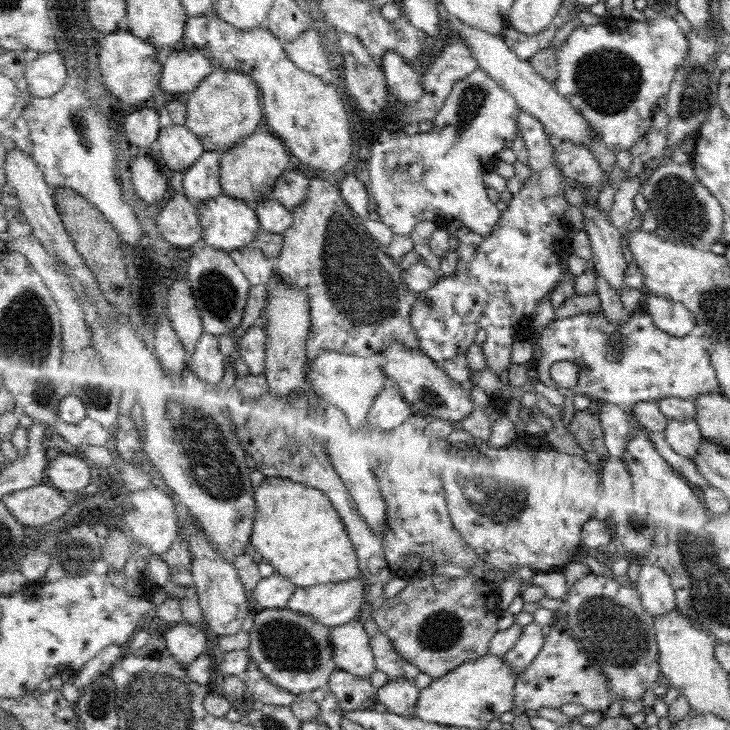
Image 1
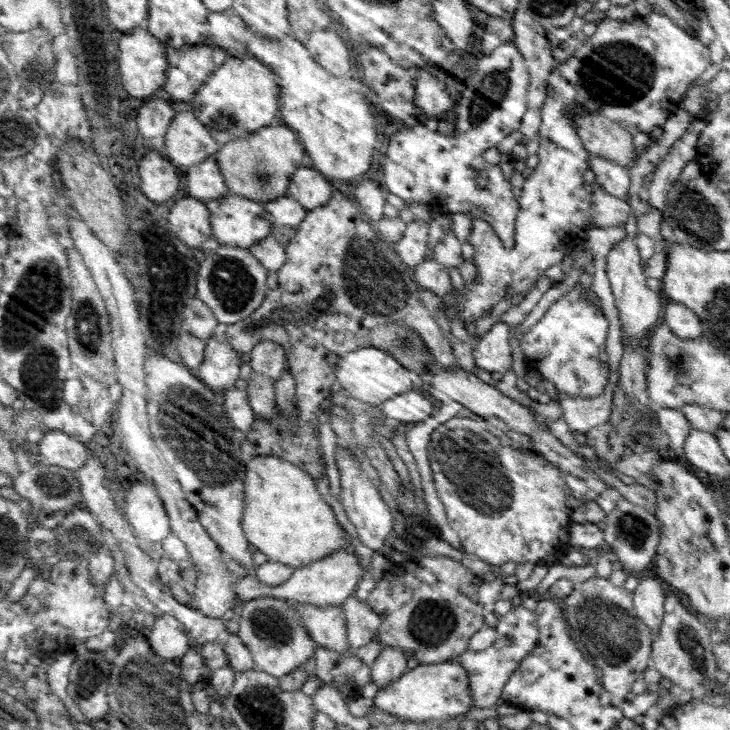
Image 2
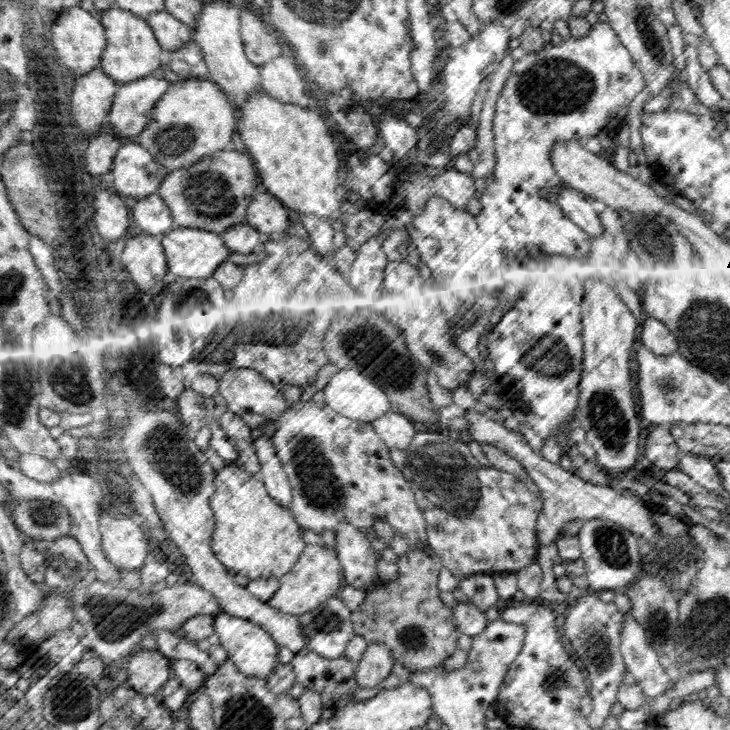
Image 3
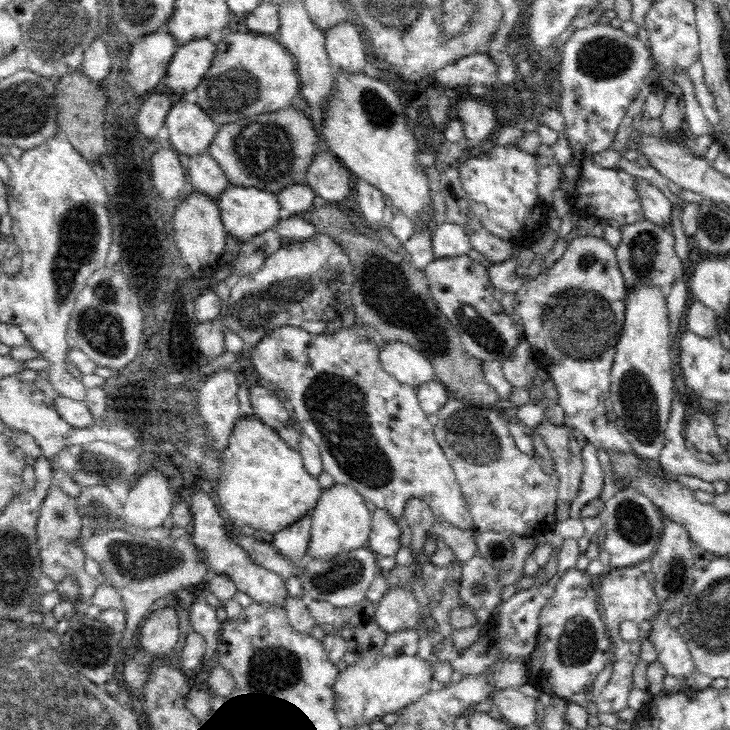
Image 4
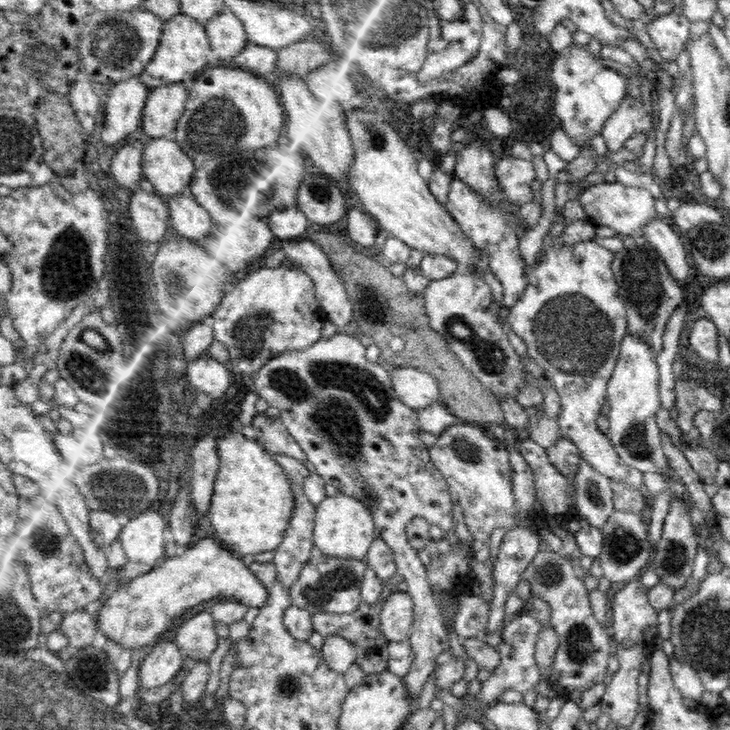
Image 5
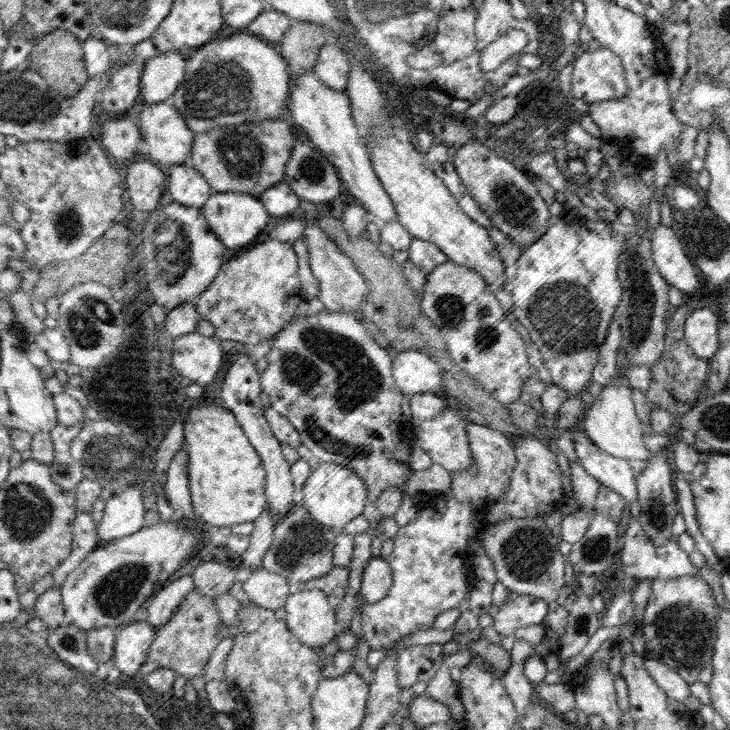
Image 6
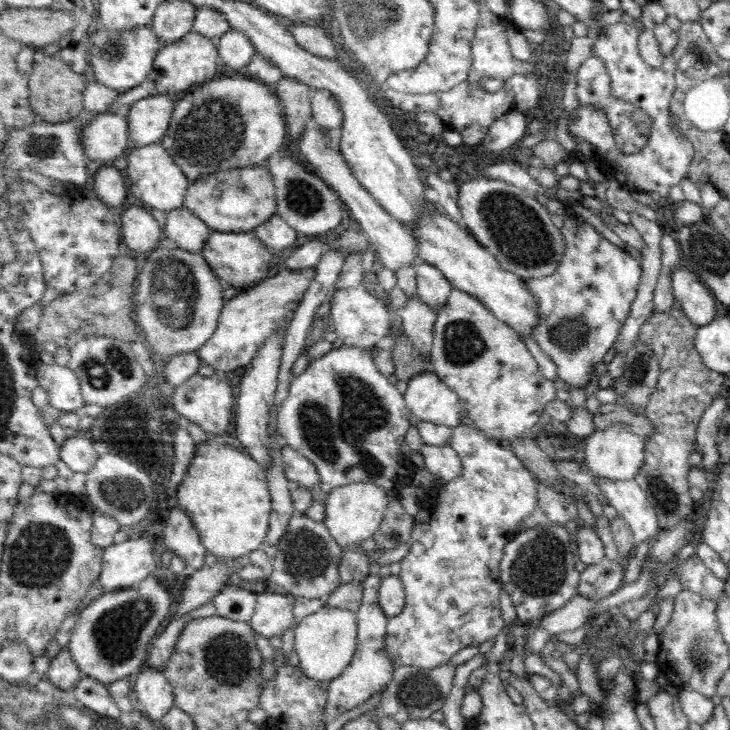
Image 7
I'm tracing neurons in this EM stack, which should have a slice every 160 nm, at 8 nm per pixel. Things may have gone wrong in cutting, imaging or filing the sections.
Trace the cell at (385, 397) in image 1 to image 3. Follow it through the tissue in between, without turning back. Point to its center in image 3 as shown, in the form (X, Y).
(398, 432)

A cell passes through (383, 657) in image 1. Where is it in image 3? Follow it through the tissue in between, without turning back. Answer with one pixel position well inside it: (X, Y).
(329, 631)

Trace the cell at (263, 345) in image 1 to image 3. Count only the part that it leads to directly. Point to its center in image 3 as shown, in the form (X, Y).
(341, 470)

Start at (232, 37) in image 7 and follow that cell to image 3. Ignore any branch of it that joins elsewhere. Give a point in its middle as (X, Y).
(174, 35)

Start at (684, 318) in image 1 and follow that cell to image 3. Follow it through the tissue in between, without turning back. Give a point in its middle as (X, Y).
(654, 336)

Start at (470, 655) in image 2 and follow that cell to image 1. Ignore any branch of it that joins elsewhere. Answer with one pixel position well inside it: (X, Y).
(532, 641)

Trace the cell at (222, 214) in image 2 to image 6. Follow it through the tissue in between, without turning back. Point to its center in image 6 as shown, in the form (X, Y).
(238, 219)

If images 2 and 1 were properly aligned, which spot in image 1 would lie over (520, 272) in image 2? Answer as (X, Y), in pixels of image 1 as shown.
(509, 278)

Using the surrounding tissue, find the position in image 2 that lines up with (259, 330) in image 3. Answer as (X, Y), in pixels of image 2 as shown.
(287, 312)

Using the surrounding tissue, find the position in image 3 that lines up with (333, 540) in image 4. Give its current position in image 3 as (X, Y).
(309, 582)

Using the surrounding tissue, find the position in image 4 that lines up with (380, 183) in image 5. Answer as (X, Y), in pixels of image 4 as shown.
(389, 165)

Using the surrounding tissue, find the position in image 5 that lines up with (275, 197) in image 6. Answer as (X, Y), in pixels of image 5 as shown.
(279, 224)

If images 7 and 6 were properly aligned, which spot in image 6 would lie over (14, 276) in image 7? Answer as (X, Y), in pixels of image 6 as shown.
(11, 234)

